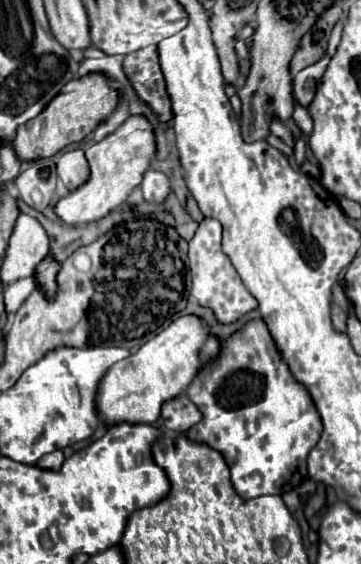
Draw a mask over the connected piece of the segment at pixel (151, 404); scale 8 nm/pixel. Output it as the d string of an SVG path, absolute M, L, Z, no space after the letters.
M195 314L173 320L161 334L145 342L135 354L113 364L99 386L97 410L107 424L131 422L153 424L161 416L161 404L181 394L197 374L201 360L199 350L209 338L209 326Z

